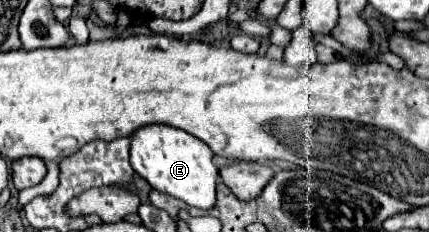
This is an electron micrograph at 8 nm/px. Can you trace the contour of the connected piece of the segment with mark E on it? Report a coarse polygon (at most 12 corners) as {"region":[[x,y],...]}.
{"region":[[167,124],[131,134],[133,170],[189,206],[215,204],[199,138]]}

